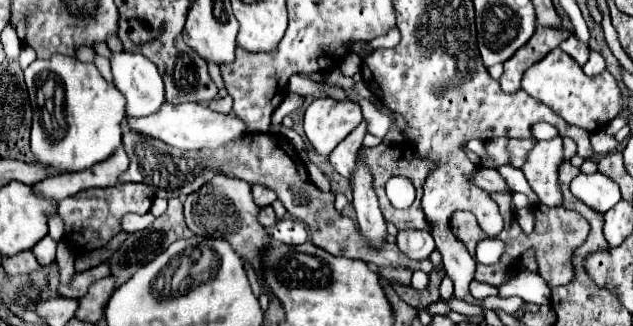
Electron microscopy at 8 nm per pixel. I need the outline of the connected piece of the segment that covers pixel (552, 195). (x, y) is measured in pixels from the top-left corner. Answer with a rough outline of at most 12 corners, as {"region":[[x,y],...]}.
{"region":[[561,137],[537,141],[521,171],[539,201],[561,205]]}

